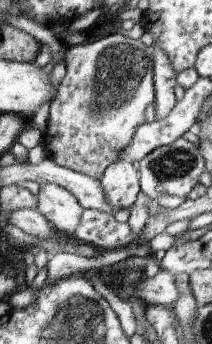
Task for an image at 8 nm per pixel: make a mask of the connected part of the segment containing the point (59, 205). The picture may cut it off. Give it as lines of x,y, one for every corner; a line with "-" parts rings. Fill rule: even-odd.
50,182
37,183
39,190
36,190
38,193
38,208
36,210
56,230
60,230
60,232
64,232
64,234
73,238
85,209
76,200
76,196
70,194
62,186

